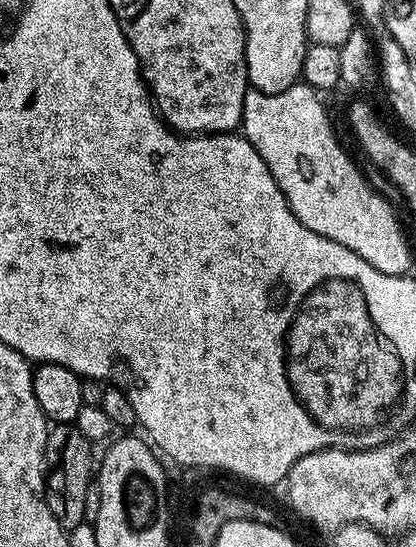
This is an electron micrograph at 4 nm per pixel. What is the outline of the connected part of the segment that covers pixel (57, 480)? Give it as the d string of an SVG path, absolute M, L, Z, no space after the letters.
M55 423L46 432L46 504L63 529L87 522L86 502L96 475L96 455L90 451L92 445L73 423Z

